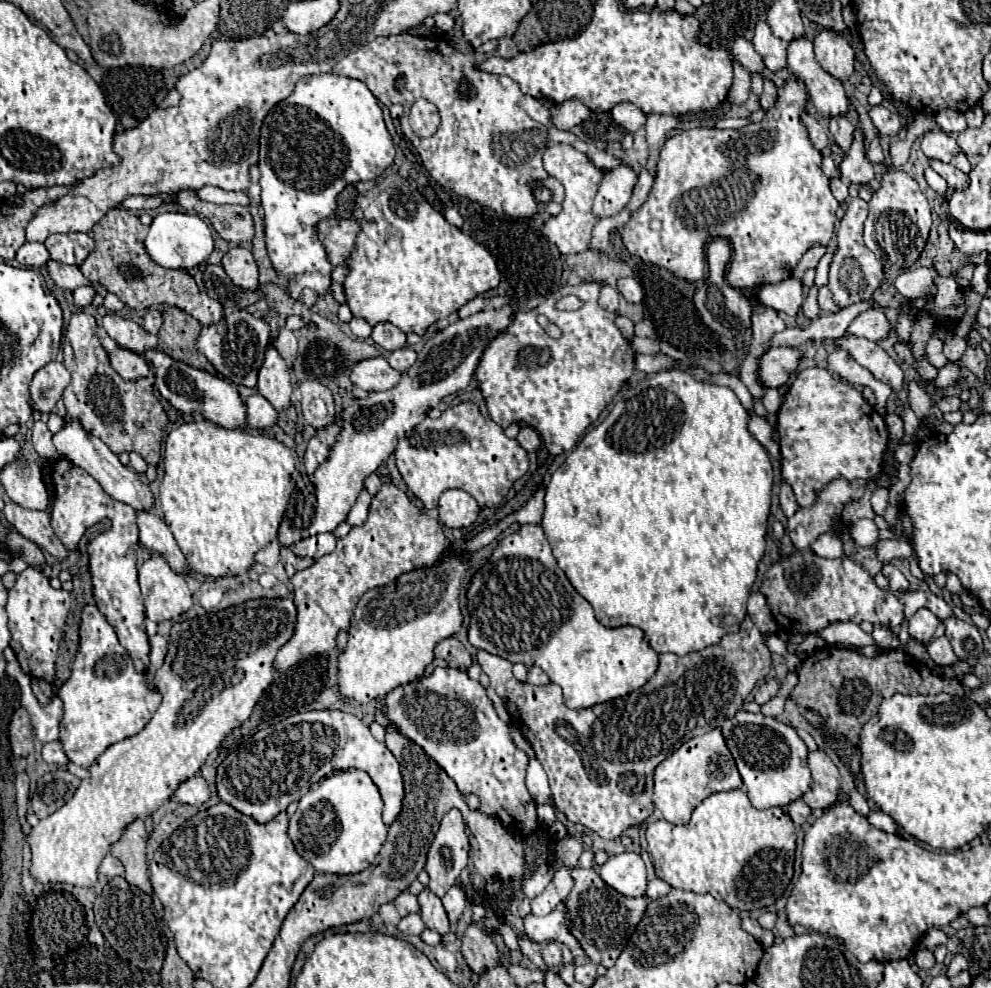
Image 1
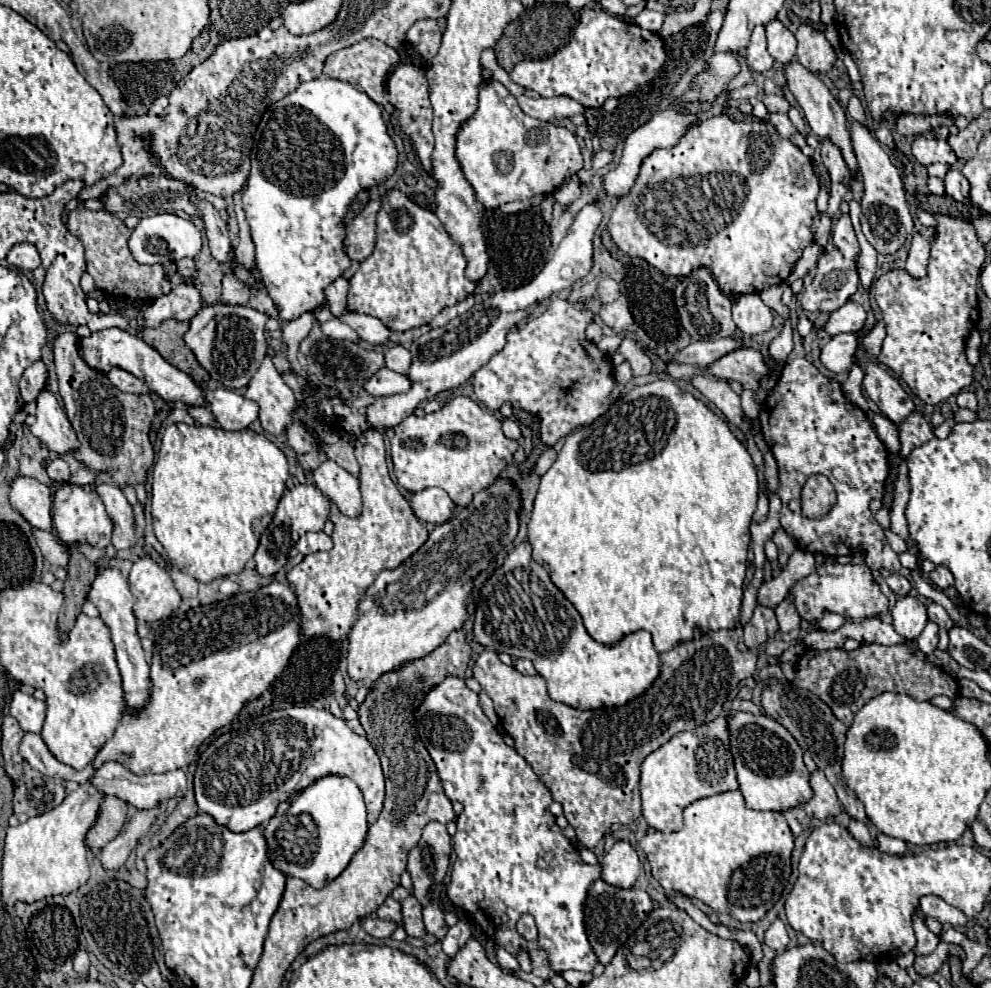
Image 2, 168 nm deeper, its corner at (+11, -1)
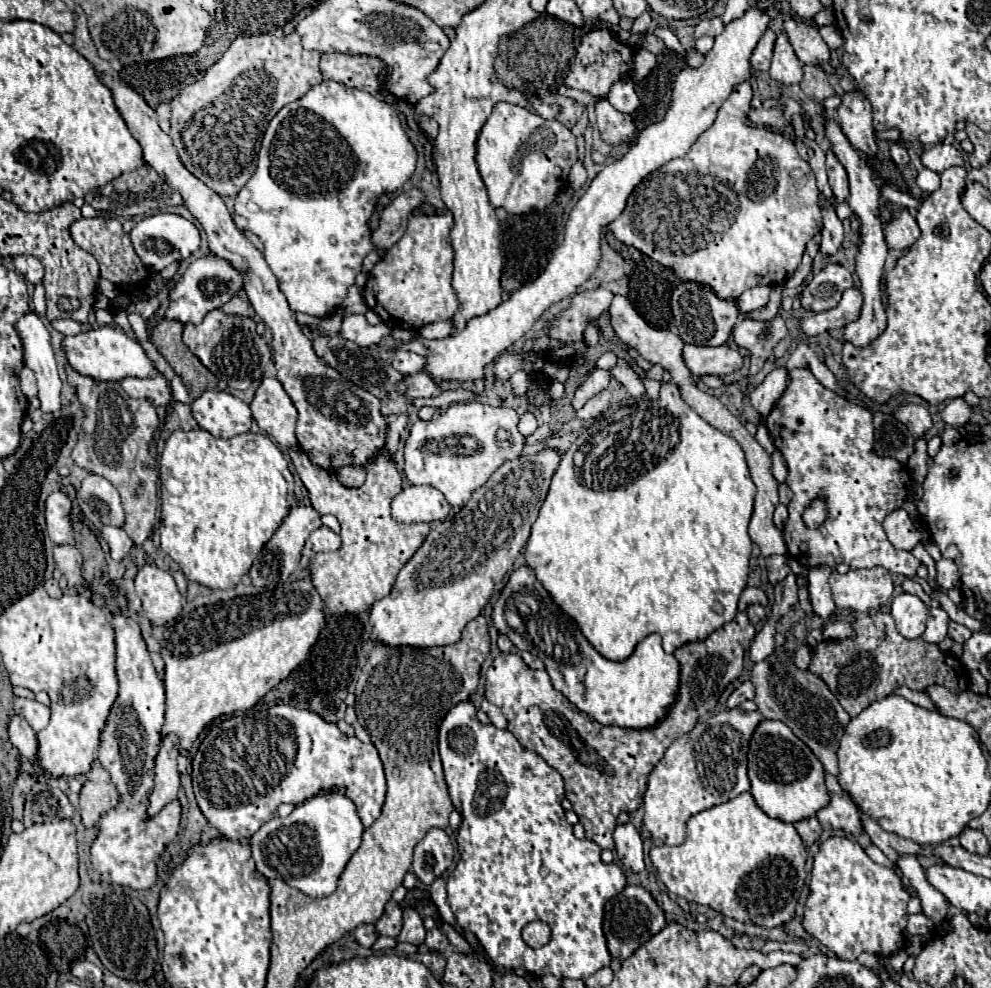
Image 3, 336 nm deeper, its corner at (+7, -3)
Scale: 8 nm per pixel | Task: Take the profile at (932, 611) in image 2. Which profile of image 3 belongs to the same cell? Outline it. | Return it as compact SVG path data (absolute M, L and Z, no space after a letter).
M950 621L950 629L948 629L948 635L950 635L950 637L956 641L956 643L964 645L964 643L970 639L972 631L970 631L968 627L960 625L960 623L954 623L954 621Z

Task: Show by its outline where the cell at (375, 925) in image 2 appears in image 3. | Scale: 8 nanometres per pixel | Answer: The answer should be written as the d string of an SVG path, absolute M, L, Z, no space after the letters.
M360 925L360 927L352 933L352 937L354 937L356 943L362 945L362 947L372 947L372 943L378 939L378 935L376 935L376 931L374 931L374 925Z

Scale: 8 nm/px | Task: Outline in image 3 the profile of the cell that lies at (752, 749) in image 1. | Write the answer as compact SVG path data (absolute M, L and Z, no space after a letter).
M766 719L754 731L748 751L748 775L752 783L752 795L768 817L786 823L798 823L806 817L814 817L818 809L830 803L830 793L824 783L826 771L822 763L810 751L810 747L780 721Z

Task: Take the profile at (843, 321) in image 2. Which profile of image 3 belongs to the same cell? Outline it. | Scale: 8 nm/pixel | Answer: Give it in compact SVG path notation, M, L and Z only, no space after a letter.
M850 287L850 289L846 289L846 293L842 295L842 301L834 309L816 313L812 317L798 319L798 329L802 333L808 333L808 337L814 337L824 331L844 327L850 321L858 319L860 309L862 309L862 293L860 293L860 289Z

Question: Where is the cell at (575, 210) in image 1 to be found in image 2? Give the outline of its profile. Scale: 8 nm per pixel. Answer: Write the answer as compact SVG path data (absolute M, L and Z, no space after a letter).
M576 175L566 177L566 179L562 181L562 185L554 191L556 203L562 203L562 205L572 203L572 201L576 201L578 197L580 197L580 179L578 179Z

